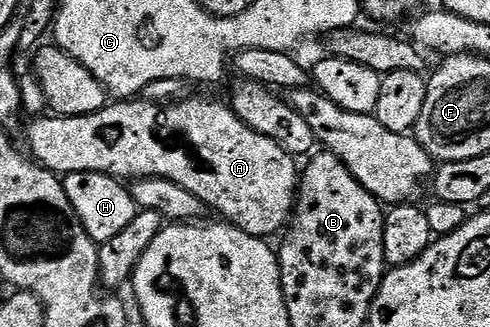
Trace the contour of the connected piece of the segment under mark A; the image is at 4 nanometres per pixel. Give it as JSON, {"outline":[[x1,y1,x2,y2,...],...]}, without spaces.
{"outline":[[196,95,172,103,121,99,106,104,98,113,82,117,40,116,28,122,27,133,28,129,29,145,34,153,32,156,53,173,64,175,75,171,95,171,118,179,167,179,191,191,195,199,221,216,218,218,224,219,236,229,247,231,247,235,272,238,272,233,280,234,290,224,295,213,299,192,298,162,293,154,279,147,279,143,267,139,267,135,251,131,251,127,247,127,247,123,243,123,243,119,239,119,239,115,235,115,235,111,226,102,224,105,221,101,208,101]]}

